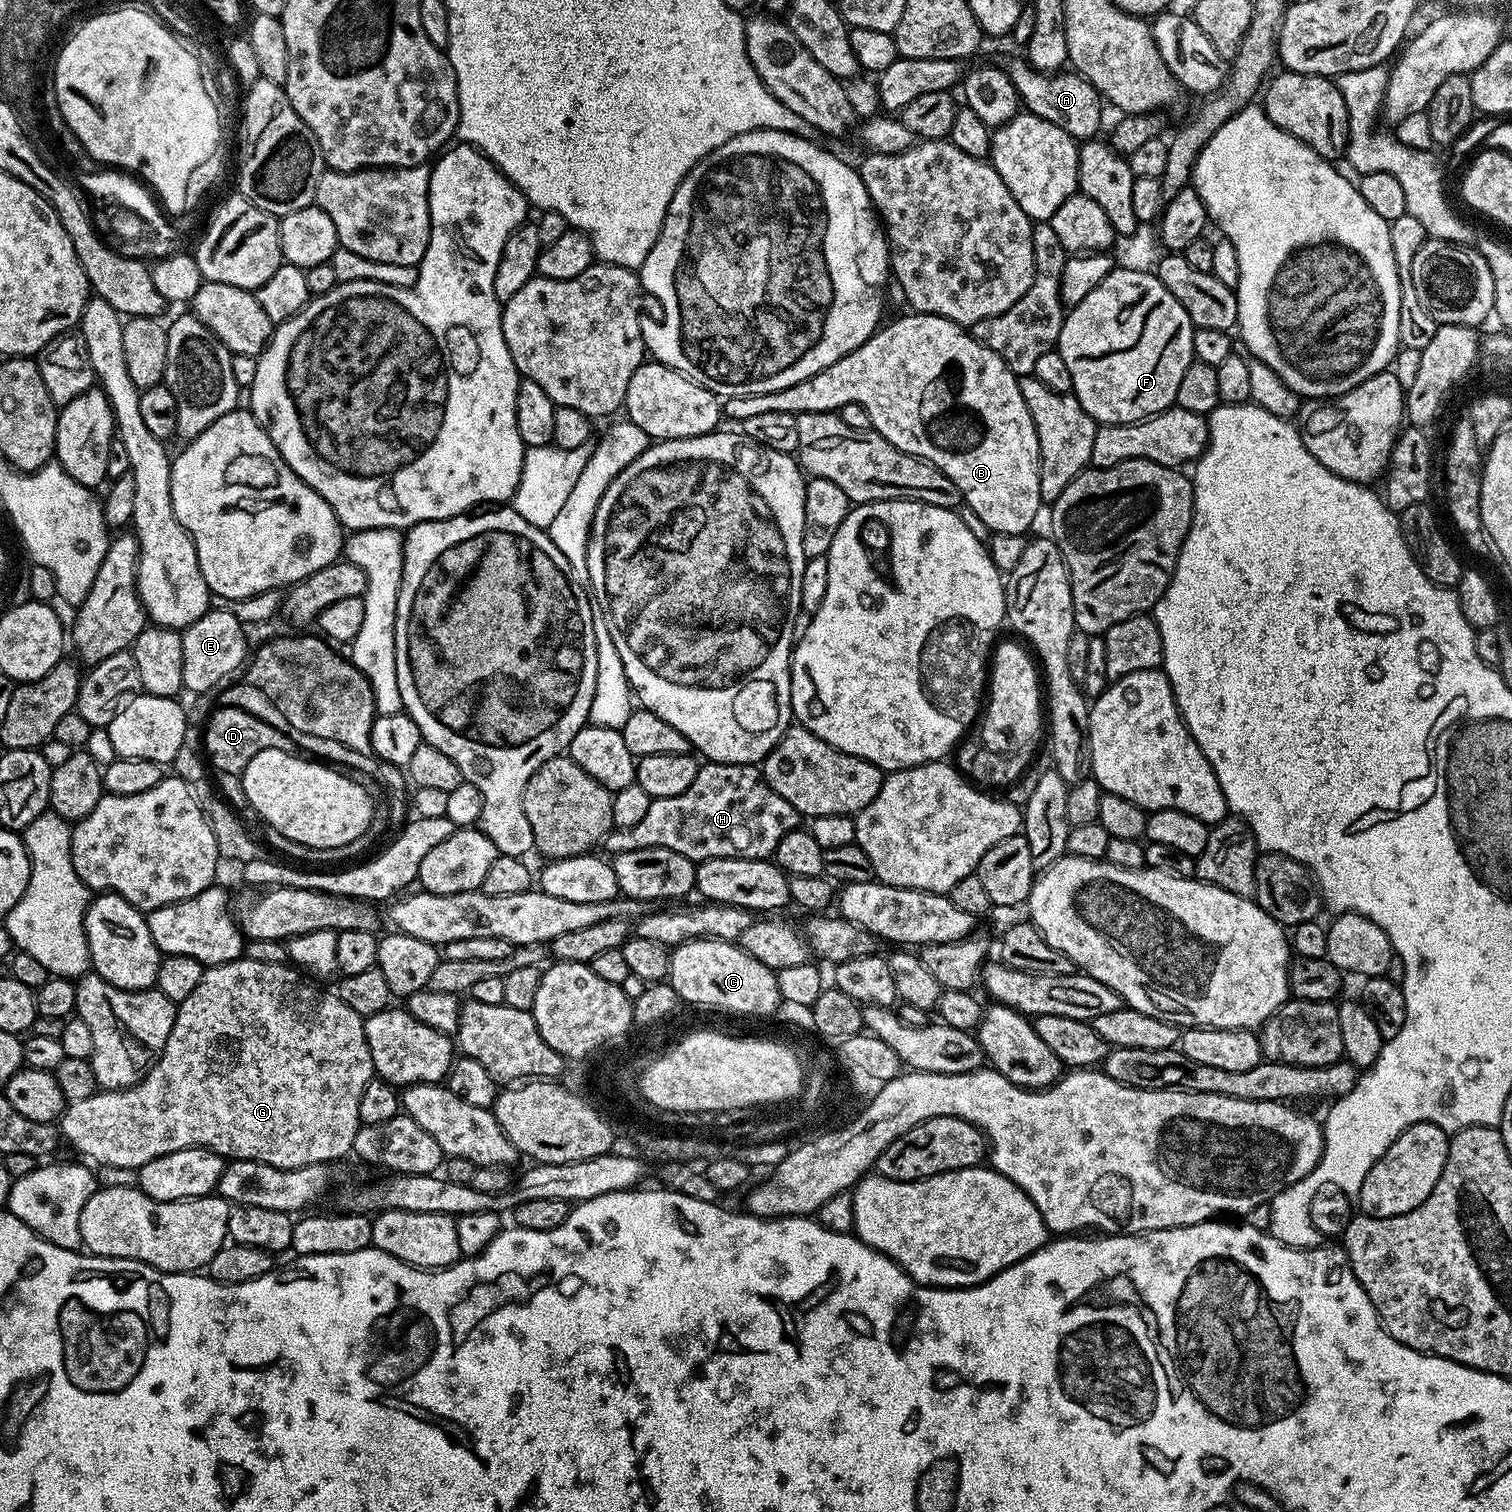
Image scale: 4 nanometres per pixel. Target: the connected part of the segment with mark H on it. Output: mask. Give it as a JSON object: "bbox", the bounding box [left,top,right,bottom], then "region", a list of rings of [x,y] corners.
{"bbox":[602,762,802,862],"region":[[[708,762],[697,767],[691,786],[680,796],[658,796],[653,799],[650,810],[639,820],[613,827],[604,837],[602,848],[608,854],[629,852],[639,848],[665,848],[689,856],[693,862],[710,858],[746,858],[767,860],[773,855],[786,833],[801,827],[802,817],[797,808],[790,806],[782,794],[773,790],[765,780],[763,771],[756,764],[718,764]]]}

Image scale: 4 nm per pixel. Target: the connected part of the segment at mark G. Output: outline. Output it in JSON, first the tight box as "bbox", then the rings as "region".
{"bbox":[58,958,374,1170],"region":[[[241,958],[234,962],[205,967],[202,982],[194,986],[194,994],[190,994],[190,998],[186,998],[178,1005],[174,1030],[170,1030],[170,1038],[166,1042],[164,1053],[153,1064],[147,1076],[132,1088],[125,1088],[119,1092],[98,1090],[82,1102],[68,1104],[58,1121],[61,1137],[67,1143],[69,1140],[82,1155],[89,1156],[84,1158],[89,1161],[96,1160],[97,1165],[130,1166],[137,1170],[154,1158],[162,1158],[162,1154],[174,1154],[174,1150],[183,1148],[209,1148],[211,1152],[217,1152],[219,1156],[225,1158],[257,1160],[275,1168],[305,1168],[311,1164],[328,1164],[333,1162],[332,1160],[342,1159],[344,1155],[347,1157],[352,1150],[354,1134],[358,1134],[361,1126],[358,1098],[362,1098],[366,1082],[374,1078],[372,1055],[364,1033],[365,1017],[350,1010],[346,1002],[338,999],[335,991],[323,992],[311,983],[315,984],[287,963],[271,964]]]}

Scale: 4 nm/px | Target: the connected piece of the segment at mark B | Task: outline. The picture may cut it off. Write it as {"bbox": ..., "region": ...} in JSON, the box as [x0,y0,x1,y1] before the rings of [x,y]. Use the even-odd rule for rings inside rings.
{"bbox":[722,314,1042,533],"region":[[[923,314],[907,315],[902,317],[901,320],[894,321],[893,324],[885,323],[879,330],[873,332],[871,338],[865,344],[858,346],[850,354],[838,358],[838,362],[834,362],[834,366],[830,366],[826,370],[822,370],[818,374],[806,378],[806,382],[798,382],[794,386],[786,386],[777,392],[754,394],[753,396],[727,397],[722,404],[723,415],[727,419],[729,416],[732,420],[743,422],[751,418],[754,414],[766,414],[767,412],[790,412],[793,414],[799,414],[801,412],[836,412],[847,404],[857,404],[858,406],[862,406],[862,410],[866,410],[866,414],[870,414],[870,422],[879,436],[886,438],[898,450],[902,450],[911,456],[916,456],[919,460],[927,460],[935,468],[942,470],[942,474],[946,474],[946,478],[950,478],[954,482],[954,486],[958,486],[963,503],[968,505],[971,510],[974,510],[978,514],[978,518],[993,533],[1027,533],[1029,531],[1027,528],[1035,522],[1036,515],[1039,514],[1040,508],[1042,509],[1040,491],[1038,490],[1040,447],[1038,446],[1038,434],[1034,430],[1034,422],[1030,418],[1030,410],[1022,398],[1022,390],[1020,389],[1018,377],[1008,369],[1006,362],[1002,362],[1002,358],[998,358],[998,354],[994,354],[994,350],[990,350],[986,346],[979,344],[972,336],[971,331],[965,330],[961,325],[955,324],[952,320],[947,320],[941,316],[925,316]]]}

